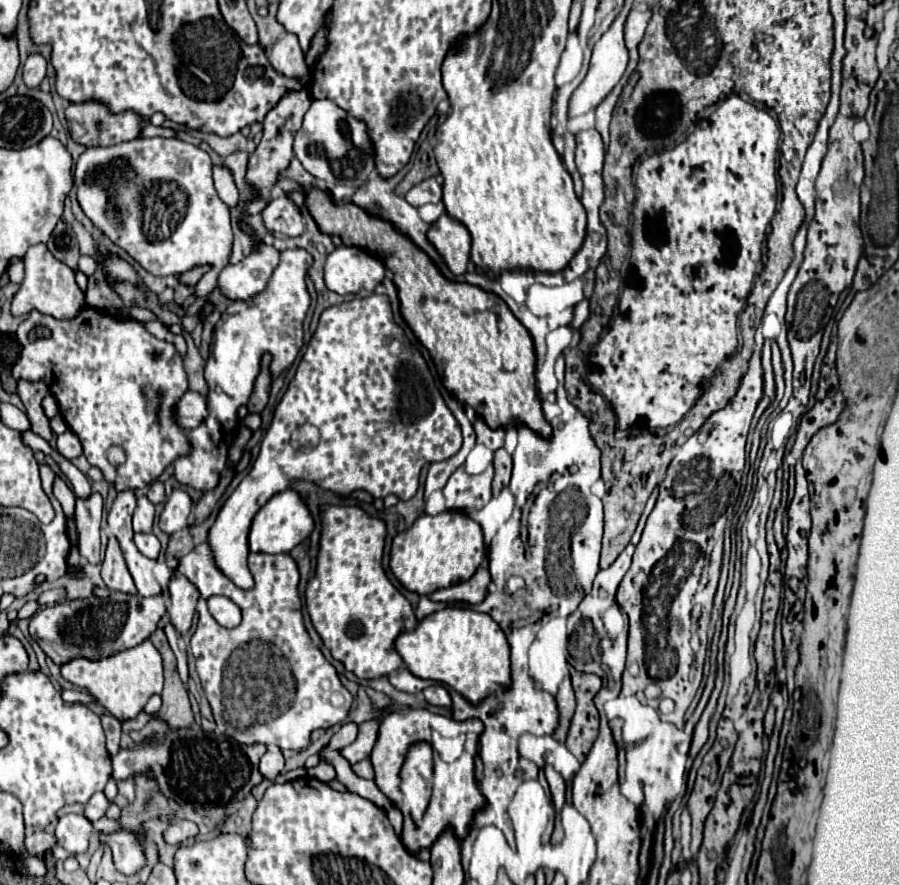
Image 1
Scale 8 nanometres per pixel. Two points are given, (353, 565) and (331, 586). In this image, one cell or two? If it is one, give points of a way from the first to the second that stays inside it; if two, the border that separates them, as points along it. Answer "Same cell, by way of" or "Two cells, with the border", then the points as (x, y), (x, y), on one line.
Same cell, by way of (342, 576)

